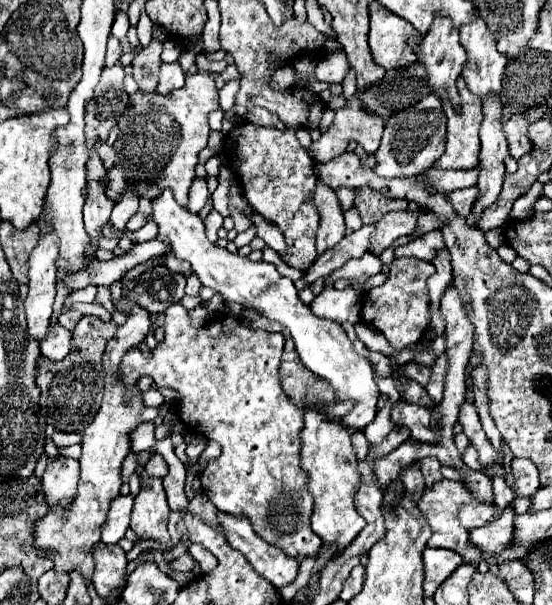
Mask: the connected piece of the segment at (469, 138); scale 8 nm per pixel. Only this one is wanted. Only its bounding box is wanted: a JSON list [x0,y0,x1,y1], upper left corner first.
[434,80,482,170]

